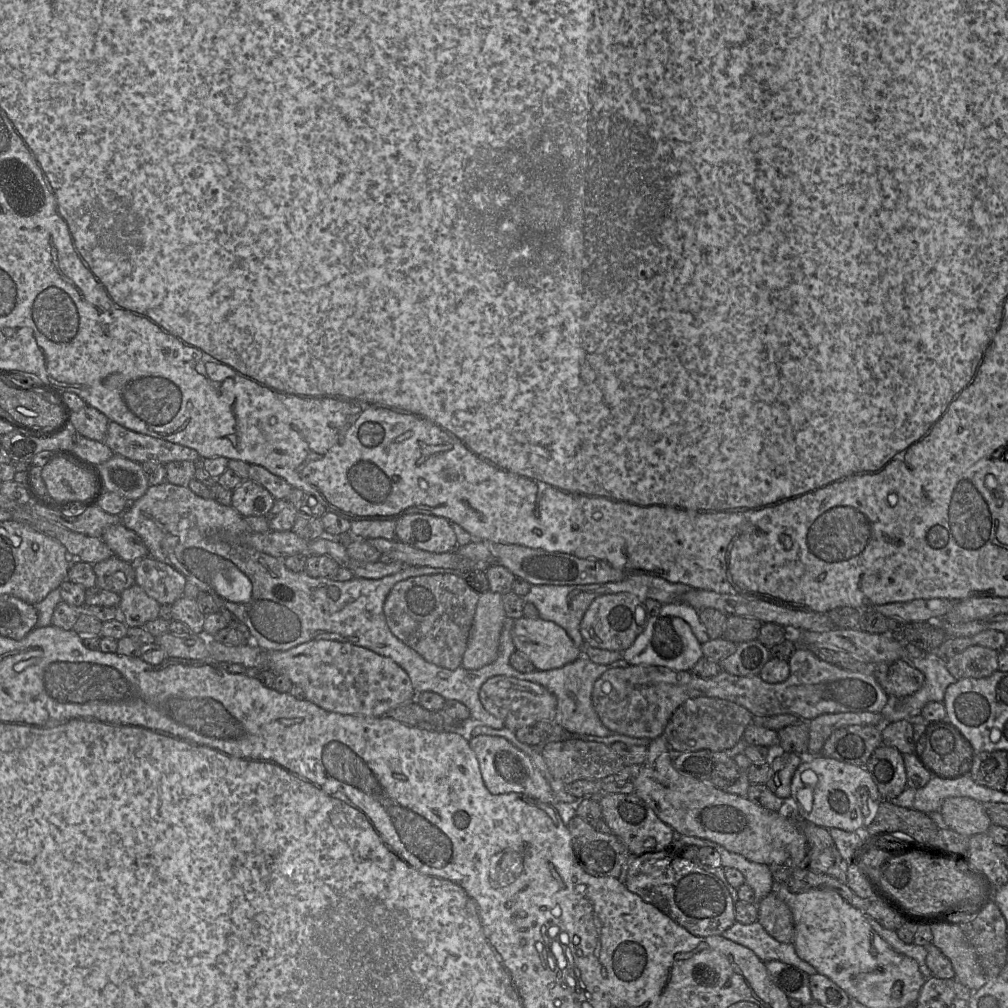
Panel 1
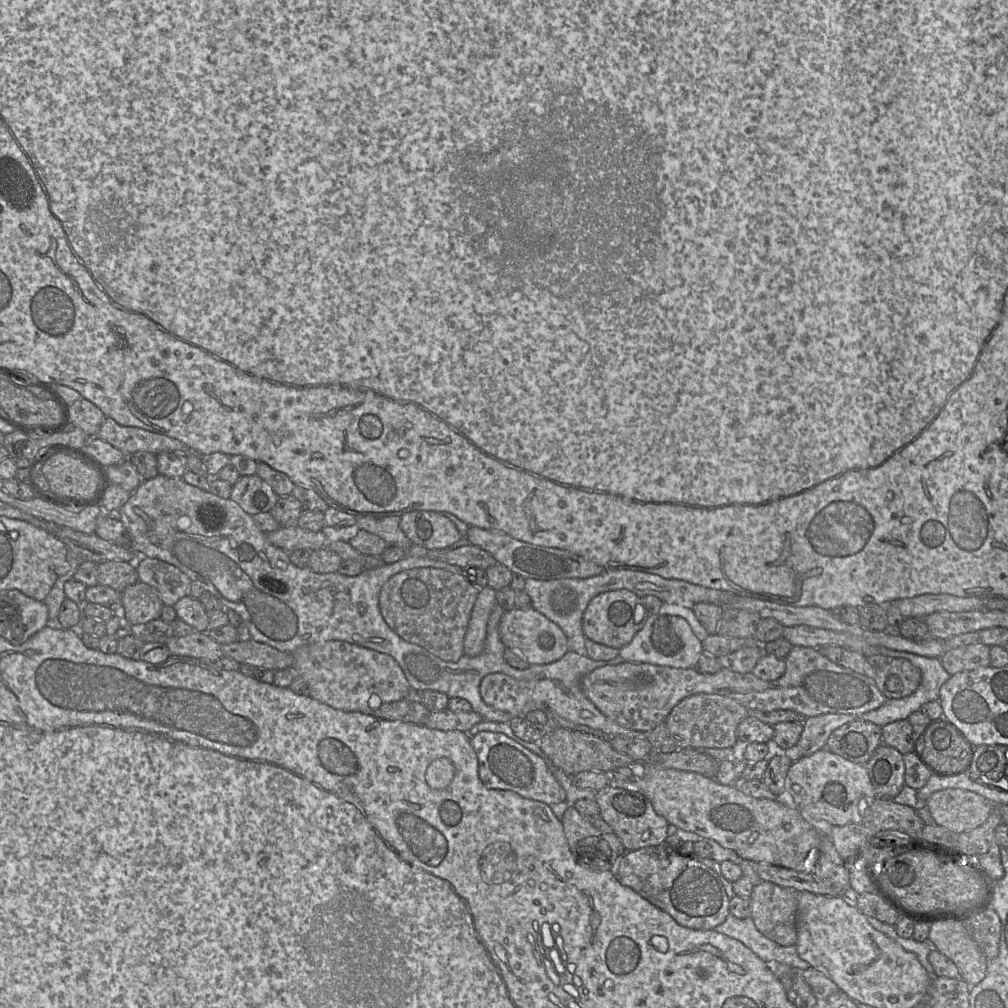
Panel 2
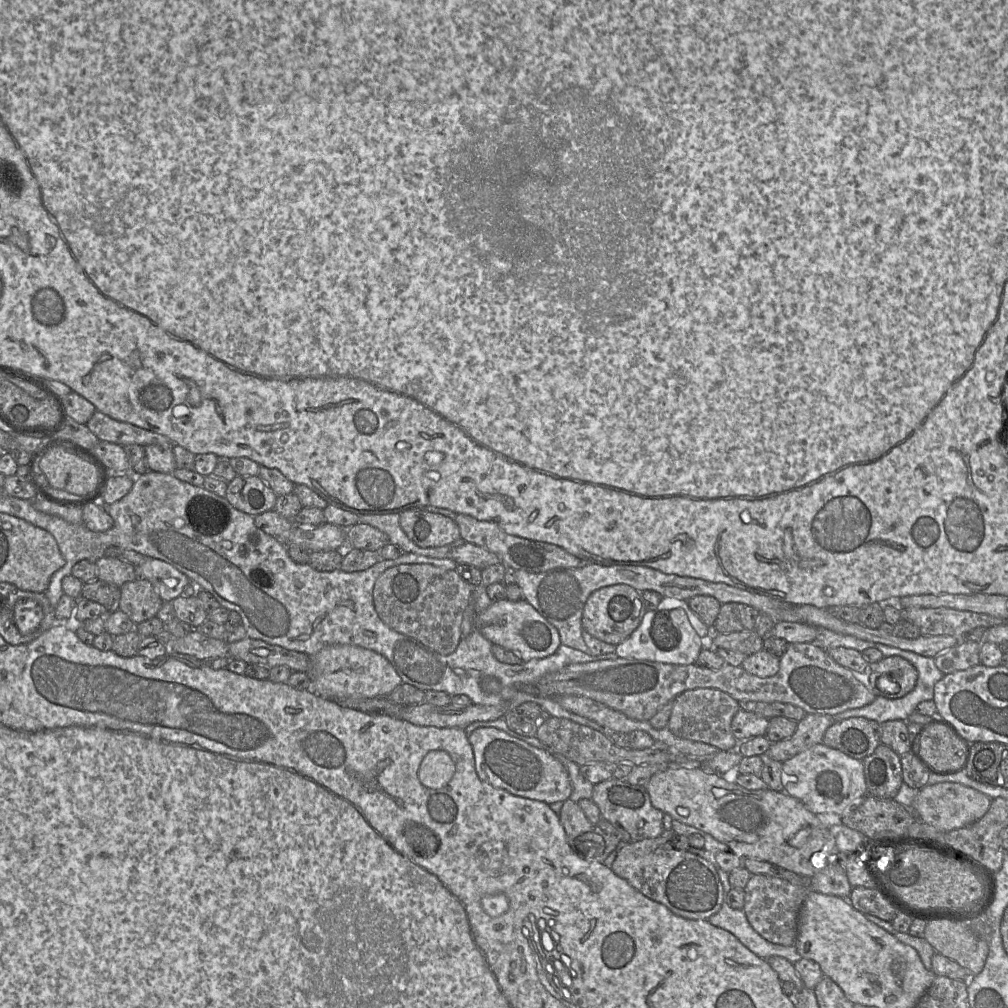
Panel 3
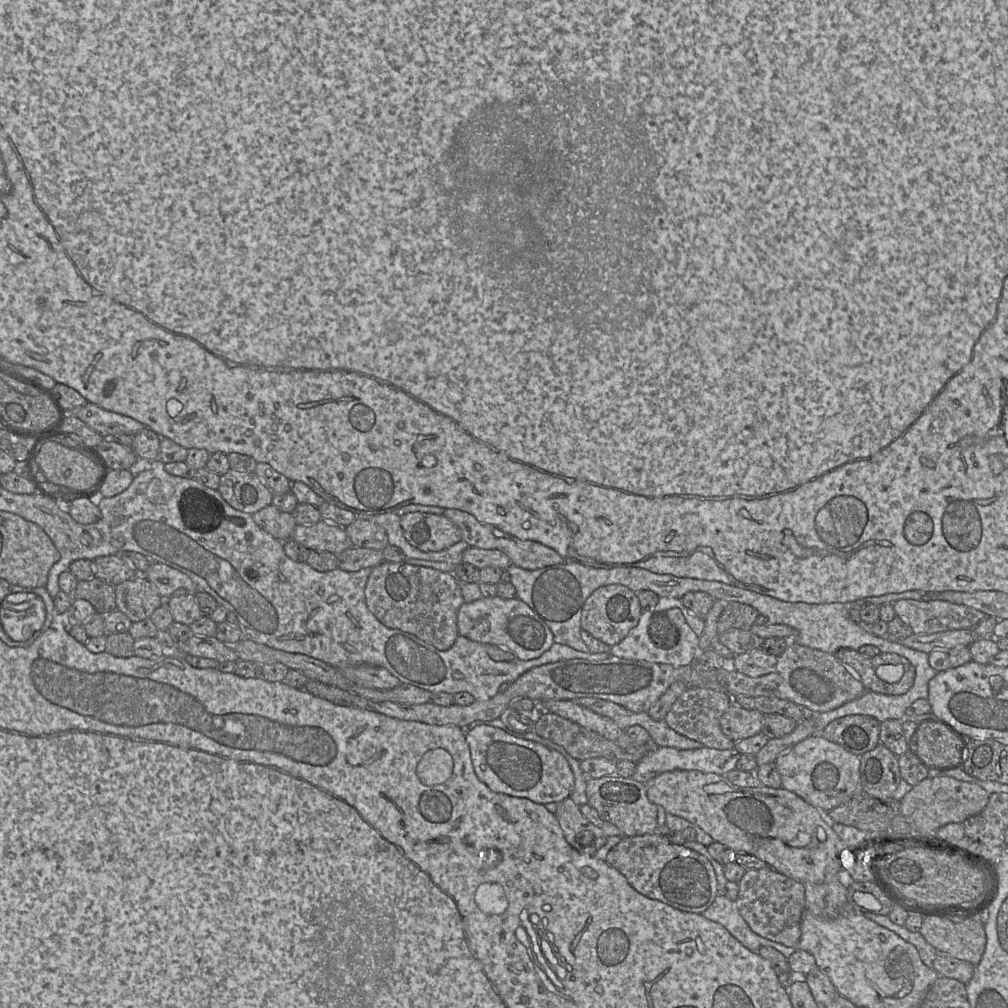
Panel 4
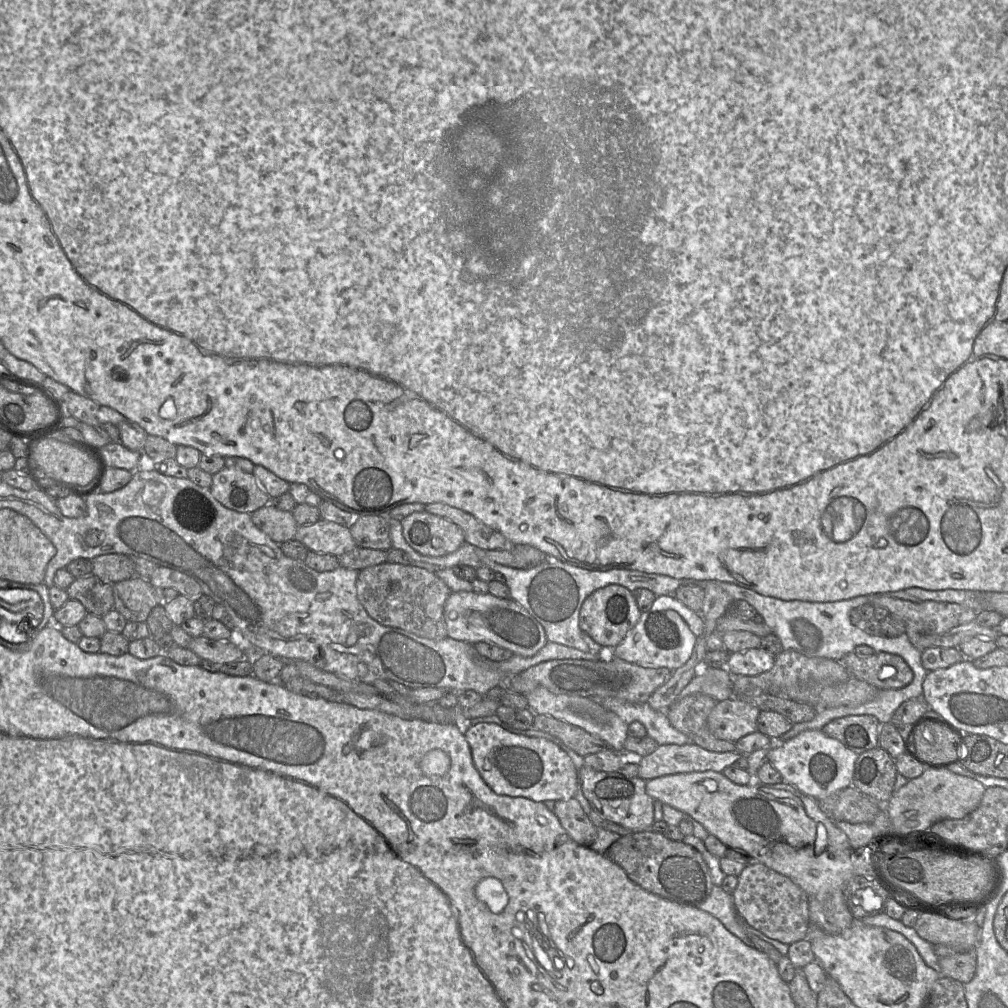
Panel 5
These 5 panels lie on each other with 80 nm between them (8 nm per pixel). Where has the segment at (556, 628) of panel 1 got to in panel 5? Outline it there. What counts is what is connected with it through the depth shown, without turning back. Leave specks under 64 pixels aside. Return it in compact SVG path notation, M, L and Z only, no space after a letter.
M451 592L444 606L444 619L447 636L454 640L476 644L477 642L493 643L510 650L514 655L530 657L537 654L548 642L543 626L521 605L511 598L503 599L475 592Z

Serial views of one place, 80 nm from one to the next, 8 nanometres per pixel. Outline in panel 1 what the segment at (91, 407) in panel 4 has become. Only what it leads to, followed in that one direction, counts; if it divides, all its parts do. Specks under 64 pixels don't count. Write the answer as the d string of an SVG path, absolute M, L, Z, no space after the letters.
M113 421L108 424L104 443L114 454L139 464L152 461L166 465L172 461L200 460L193 448L135 432Z

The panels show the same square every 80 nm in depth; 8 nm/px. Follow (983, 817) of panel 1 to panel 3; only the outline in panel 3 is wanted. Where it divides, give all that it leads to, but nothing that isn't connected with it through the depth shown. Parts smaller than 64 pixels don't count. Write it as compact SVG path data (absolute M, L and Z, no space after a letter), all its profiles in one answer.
M942 782L926 785L917 791L912 804L912 811L918 819L934 827L939 832L947 833L970 825L982 818L990 808L992 799L986 794L955 782Z

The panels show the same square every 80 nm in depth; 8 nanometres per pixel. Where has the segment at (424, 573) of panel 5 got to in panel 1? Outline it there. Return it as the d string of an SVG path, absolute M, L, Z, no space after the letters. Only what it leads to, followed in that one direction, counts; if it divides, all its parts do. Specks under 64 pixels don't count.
M452 574L409 577L397 582L384 602L390 631L426 661L455 670L462 666L480 594L465 579Z

